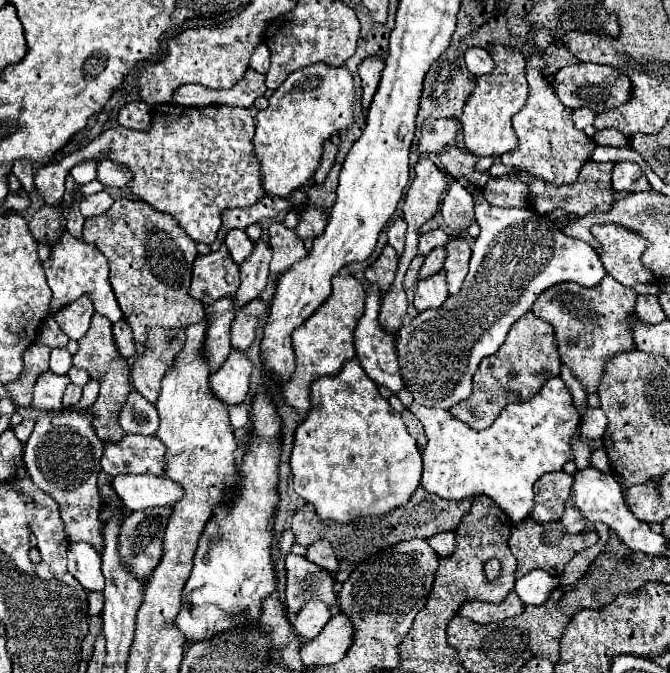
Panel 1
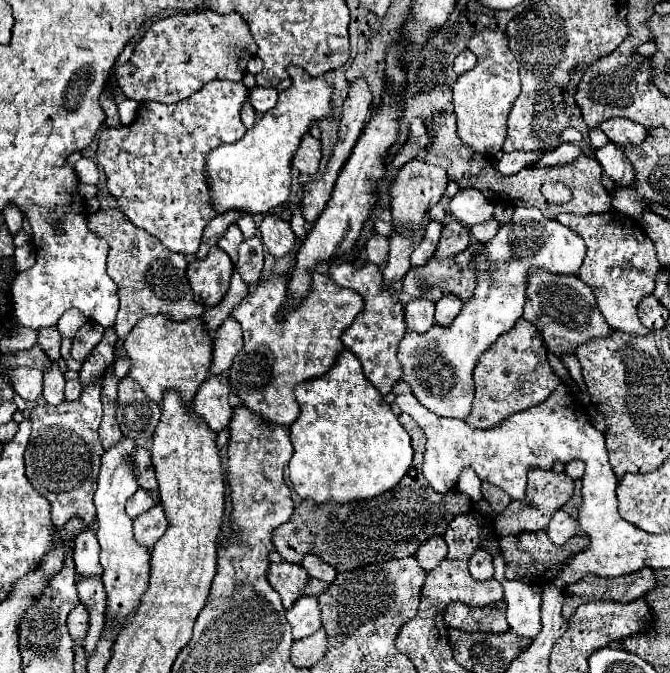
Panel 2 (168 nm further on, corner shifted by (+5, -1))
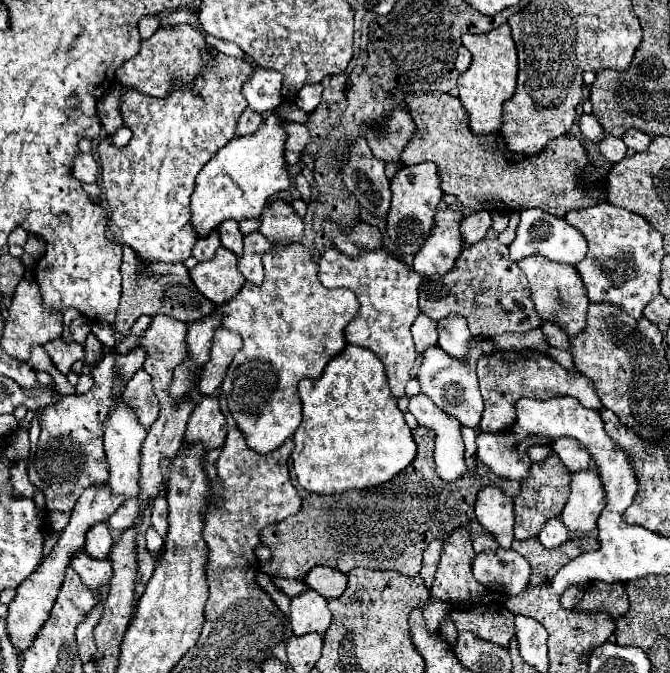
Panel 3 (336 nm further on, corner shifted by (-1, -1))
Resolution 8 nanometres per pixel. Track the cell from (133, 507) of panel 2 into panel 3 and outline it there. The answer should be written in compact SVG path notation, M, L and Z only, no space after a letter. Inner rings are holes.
M126 499L118 507L118 511L114 515L110 515L108 525L114 531L126 531L126 529L130 529L134 525L138 515L140 515L140 499Z

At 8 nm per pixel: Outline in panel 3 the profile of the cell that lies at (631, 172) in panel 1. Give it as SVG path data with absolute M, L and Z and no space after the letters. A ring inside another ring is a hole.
M606 135L602 141L600 141L600 153L610 161L610 163L620 163L624 157L626 157L626 145L622 143L622 139L618 137L612 137L612 135Z

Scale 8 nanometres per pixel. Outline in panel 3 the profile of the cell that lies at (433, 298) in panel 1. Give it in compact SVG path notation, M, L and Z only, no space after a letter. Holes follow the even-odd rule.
M420 313L412 325L412 337L414 337L414 345L416 345L416 351L422 353L424 349L436 345L438 341L438 335L436 335L436 321L430 319L428 315Z

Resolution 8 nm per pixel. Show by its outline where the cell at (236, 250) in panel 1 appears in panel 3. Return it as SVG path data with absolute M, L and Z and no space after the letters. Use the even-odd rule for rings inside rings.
M224 221L220 227L218 227L218 231L220 231L220 239L222 239L222 247L226 247L226 249L232 249L234 253L236 253L236 257L242 257L242 253L244 253L244 235L242 235L242 231L240 231L240 227L238 227L238 223L236 221Z

